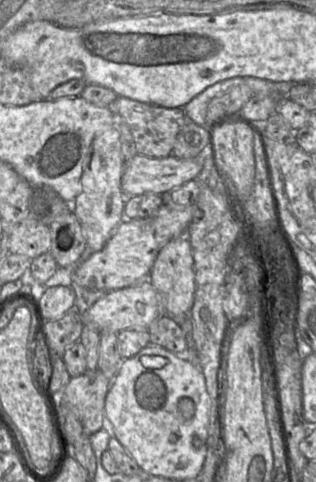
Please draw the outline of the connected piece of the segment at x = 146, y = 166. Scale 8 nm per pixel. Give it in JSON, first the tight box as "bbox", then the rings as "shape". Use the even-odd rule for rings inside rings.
{"bbox":[121,154,203,195],"shape":[[[136,154],[124,167],[121,187],[126,195],[164,194],[195,180],[203,166],[201,157],[178,159],[173,155],[150,158]]]}

